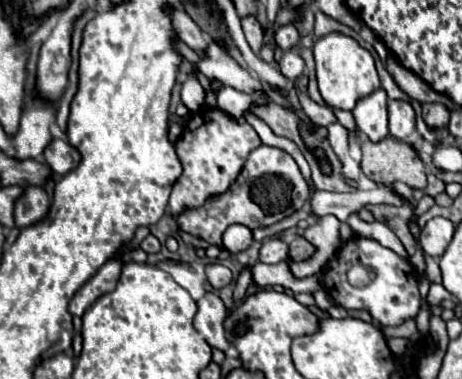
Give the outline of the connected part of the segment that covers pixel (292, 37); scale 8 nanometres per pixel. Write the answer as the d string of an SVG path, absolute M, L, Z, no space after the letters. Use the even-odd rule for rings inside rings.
M283 25L283 27L279 27L277 33L275 33L275 43L277 43L277 47L283 49L283 51L293 49L297 41L299 41L299 33L297 33L295 25Z

